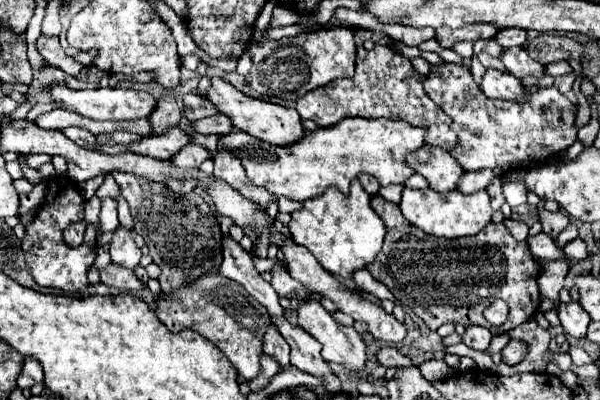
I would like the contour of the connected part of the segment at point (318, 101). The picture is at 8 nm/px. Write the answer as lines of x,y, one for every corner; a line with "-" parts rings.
373,47
365,55
361,55
359,71
343,81
331,81
331,85
323,85
305,93
295,101
295,109
303,119
315,121
319,127
335,125
347,117
385,117
385,119
401,119
409,125
425,127
425,143
451,151
457,145
457,135
451,131
451,117
443,113
425,93
423,83
425,75
417,73
407,57
397,55
389,47

